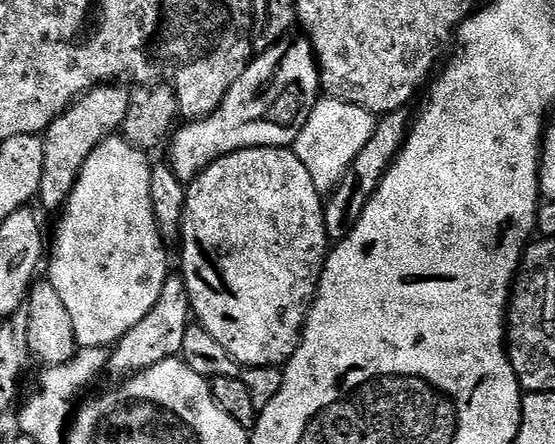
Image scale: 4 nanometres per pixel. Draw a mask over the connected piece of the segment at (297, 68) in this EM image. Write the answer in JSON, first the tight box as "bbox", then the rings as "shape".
{"bbox":[167,35,321,183],"shape":[[[300,35],[293,41],[277,41],[275,45],[270,45],[253,56],[246,71],[242,71],[239,79],[226,91],[222,103],[213,113],[189,120],[184,123],[188,125],[181,124],[171,134],[170,144],[167,146],[167,164],[171,165],[174,175],[178,175],[180,181],[191,183],[210,163],[225,157],[227,153],[237,153],[239,149],[283,149],[295,146],[298,131],[302,131],[306,119],[310,119],[310,111],[316,106],[321,93],[320,67],[312,52],[311,41]]]}

